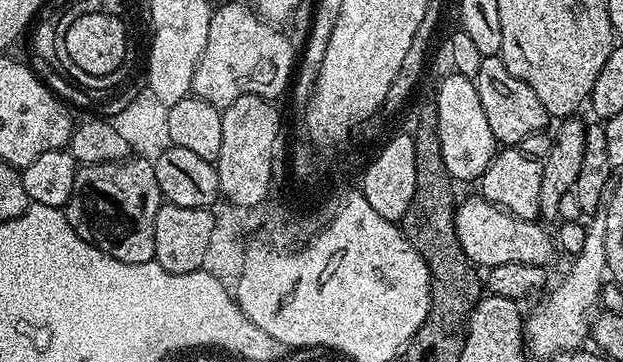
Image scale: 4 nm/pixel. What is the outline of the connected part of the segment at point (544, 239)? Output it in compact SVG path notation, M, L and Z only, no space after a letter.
M474 198L456 205L455 221L457 237L461 243L463 254L474 266L488 270L495 266L503 266L507 262L527 262L528 264L548 265L548 260L555 252L555 240L540 228L540 223L512 216L503 212L487 200Z

